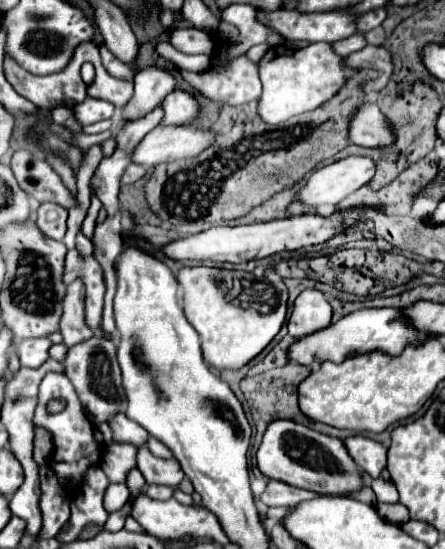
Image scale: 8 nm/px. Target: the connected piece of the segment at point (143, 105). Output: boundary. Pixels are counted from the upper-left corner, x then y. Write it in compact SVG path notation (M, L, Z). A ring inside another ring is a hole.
M145 66L135 74L135 94L123 108L123 118L137 118L151 112L157 102L171 94L177 86L175 72L161 66Z

